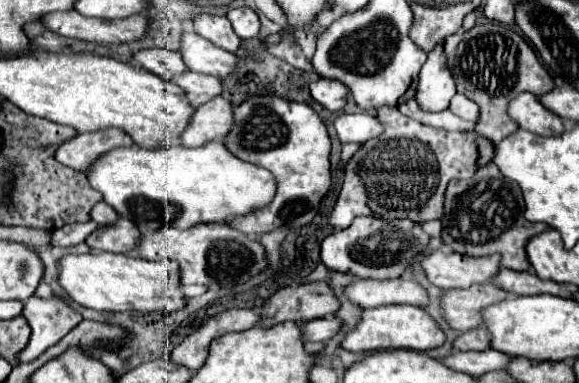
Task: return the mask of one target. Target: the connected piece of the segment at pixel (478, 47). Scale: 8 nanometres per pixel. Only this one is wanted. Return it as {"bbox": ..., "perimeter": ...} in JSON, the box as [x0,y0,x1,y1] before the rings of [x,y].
{"bbox":[444,21,554,145],"perimeter":[[[488,21],[484,25],[472,27],[470,31],[458,33],[458,37],[454,39],[458,39],[458,45],[446,41],[444,47],[450,71],[458,85],[458,93],[466,95],[480,107],[480,119],[474,131],[496,145],[512,131],[516,131],[516,123],[506,113],[508,103],[524,91],[530,91],[540,97],[554,89],[554,81],[550,73],[538,63],[538,57],[532,47],[506,25]]]}

